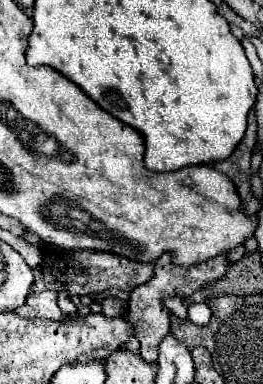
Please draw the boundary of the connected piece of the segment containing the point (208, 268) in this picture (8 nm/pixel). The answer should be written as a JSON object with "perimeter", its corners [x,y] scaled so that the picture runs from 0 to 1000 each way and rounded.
{"perimeter":[[[620,661],[597,682],[589,682],[589,719],[567,729],[567,740],[544,740],[529,750],[513,750],[498,760],[490,776],[490,813],[483,813],[483,833],[498,839],[506,859],[513,859],[513,880],[536,891],[536,927],[551,943],[589,943],[597,938],[597,906],[605,891],[620,885],[620,875],[643,865],[643,844],[650,844],[650,807],[620,792],[620,776],[719,776],[741,755],[772,750],[779,740],[833,729],[856,714],[863,698],[863,677],[856,667],[825,667],[802,672],[787,682],[719,693],[719,698],[673,698],[650,688],[650,667]]]}

